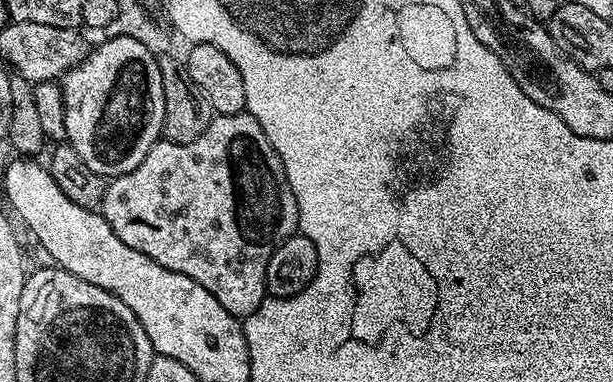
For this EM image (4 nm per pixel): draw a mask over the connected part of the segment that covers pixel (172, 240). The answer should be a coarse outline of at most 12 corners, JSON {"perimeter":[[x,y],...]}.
{"perimeter":[[248,113],[164,137],[106,186],[123,245],[227,313],[298,230]]}

